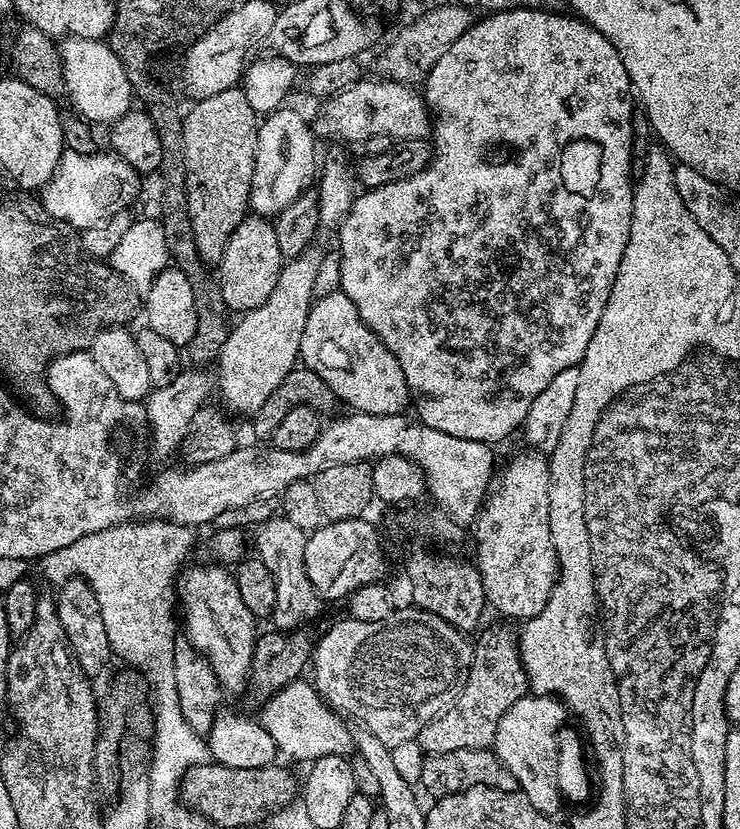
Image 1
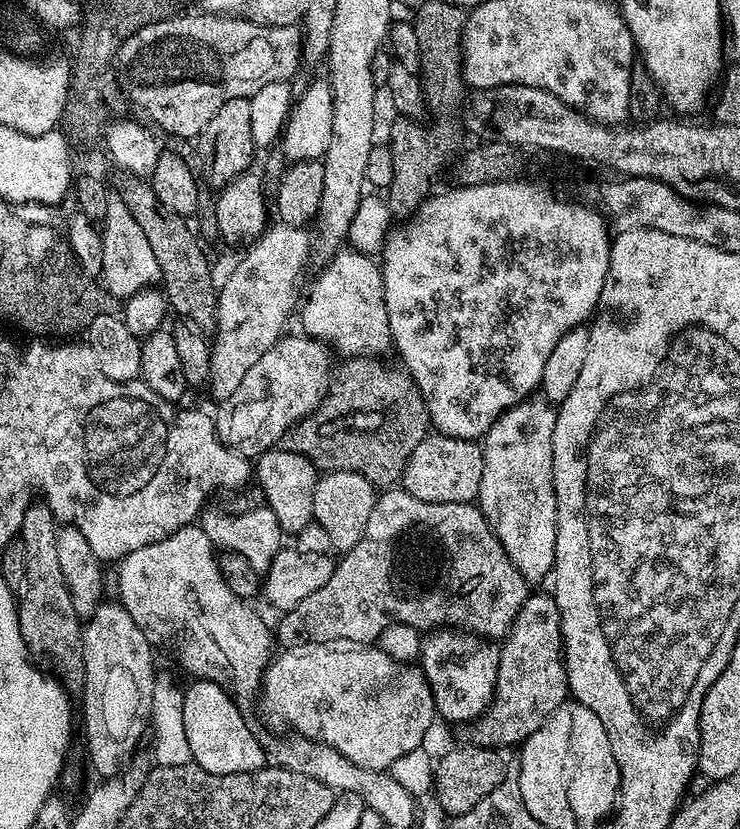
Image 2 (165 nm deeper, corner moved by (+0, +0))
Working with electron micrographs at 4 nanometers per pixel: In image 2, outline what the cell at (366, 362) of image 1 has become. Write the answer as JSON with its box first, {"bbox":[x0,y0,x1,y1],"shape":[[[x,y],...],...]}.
{"bbox":[298,246,393,358],"shape":[[[351,246],[337,251],[331,257],[332,260],[320,272],[320,277],[312,284],[308,292],[308,301],[303,301],[298,312],[303,335],[311,336],[313,340],[323,340],[329,349],[341,352],[342,357],[351,358],[357,356],[383,357],[387,348],[393,347],[390,334],[390,322],[386,314],[386,302],[384,301],[384,283],[380,274],[380,265],[375,259],[361,252],[356,252]]]}

